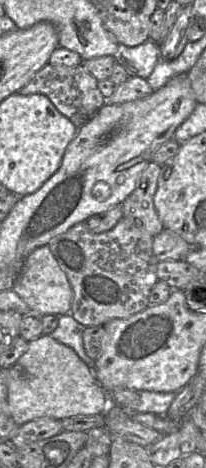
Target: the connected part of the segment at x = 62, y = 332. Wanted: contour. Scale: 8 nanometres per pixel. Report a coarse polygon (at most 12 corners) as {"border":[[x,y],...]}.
{"border":[[70,313],[58,316],[50,336],[72,348],[94,373],[95,362],[86,354],[84,325]]}

